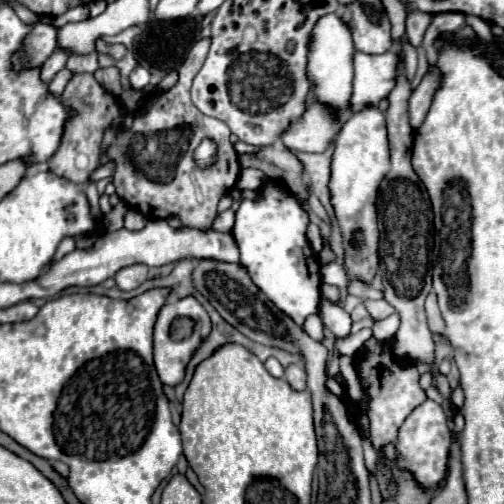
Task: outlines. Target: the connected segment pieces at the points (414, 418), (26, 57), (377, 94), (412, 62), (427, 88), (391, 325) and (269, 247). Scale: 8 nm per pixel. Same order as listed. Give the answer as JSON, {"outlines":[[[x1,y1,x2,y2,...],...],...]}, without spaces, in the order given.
{"outlines":[[[426,400,424,404,414,408,414,412,404,420,404,424,398,430,394,466,400,470,412,472,416,484,424,492,434,492,446,476,448,448,450,448,450,432,448,432,446,414,440,404]],[[36,22,34,30,30,32,30,38,26,38,24,50,14,54,14,68,22,70,22,66,26,68,42,66,50,56,50,50,54,50,56,42,58,42,58,28,52,24]],[[392,50,382,56,364,52,354,54,354,90,350,96,350,112,360,112,368,104,380,104,380,100,394,88,394,66,398,54]],[[404,38,404,44,402,44,402,52,404,52,404,60,406,65,406,72,408,72,408,78,413,80,418,64,418,54,417,49,412,48,410,44,408,44,408,40]],[[432,68,432,72,428,72,420,86,412,90,412,96,408,100,408,116,410,116,410,126,416,130,420,128,420,124,424,122,424,116,430,108,430,102,432,102,432,96,434,96,434,90,438,88,438,82,440,82,440,74,436,68]],[[392,314,392,316,376,322,374,336,378,342,384,342,384,340,390,340,394,336,394,330,398,330,398,314]],[[268,180,256,194,254,200,244,200,236,212,236,224,232,228,232,236,236,240,236,246,240,250,240,264,248,270,252,282,284,312,294,318,294,322,304,324,306,316,316,314,320,306,320,268,316,272,310,272,310,264,314,258,314,252,310,248,310,242,306,238,306,230,310,224,308,212,300,206,298,198,282,184]]]}

